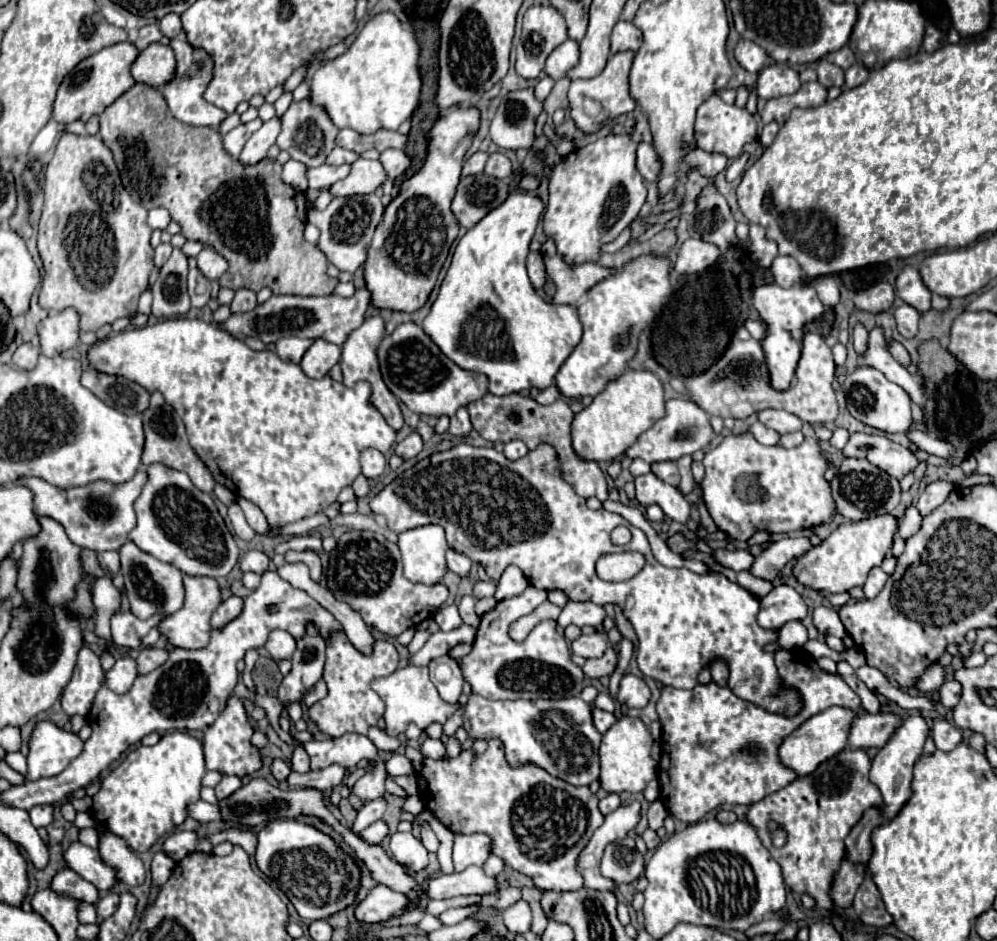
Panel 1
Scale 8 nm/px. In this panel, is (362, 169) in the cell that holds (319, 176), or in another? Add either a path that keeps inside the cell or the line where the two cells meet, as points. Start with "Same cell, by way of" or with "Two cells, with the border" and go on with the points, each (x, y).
Two cells, with the border (328, 188), (330, 188), (334, 183), (336, 183), (336, 181), (346, 178), (347, 174), (350, 174), (351, 165)

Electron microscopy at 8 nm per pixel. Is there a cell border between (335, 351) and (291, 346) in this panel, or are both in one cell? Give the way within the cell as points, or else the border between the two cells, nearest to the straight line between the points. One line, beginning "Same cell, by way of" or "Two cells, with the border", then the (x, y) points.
Two cells, with the border (300, 364), (302, 357), (304, 356), (304, 353), (306, 353), (306, 351), (310, 348), (310, 345), (312, 345), (313, 340)

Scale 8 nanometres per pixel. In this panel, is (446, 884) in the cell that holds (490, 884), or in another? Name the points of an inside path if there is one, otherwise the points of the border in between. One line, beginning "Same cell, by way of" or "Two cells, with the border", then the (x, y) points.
Same cell, by way of (468, 879)

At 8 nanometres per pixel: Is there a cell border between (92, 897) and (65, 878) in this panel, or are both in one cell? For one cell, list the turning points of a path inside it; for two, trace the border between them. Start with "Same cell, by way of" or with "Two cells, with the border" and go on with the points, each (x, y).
Same cell, by way of (74, 891)

